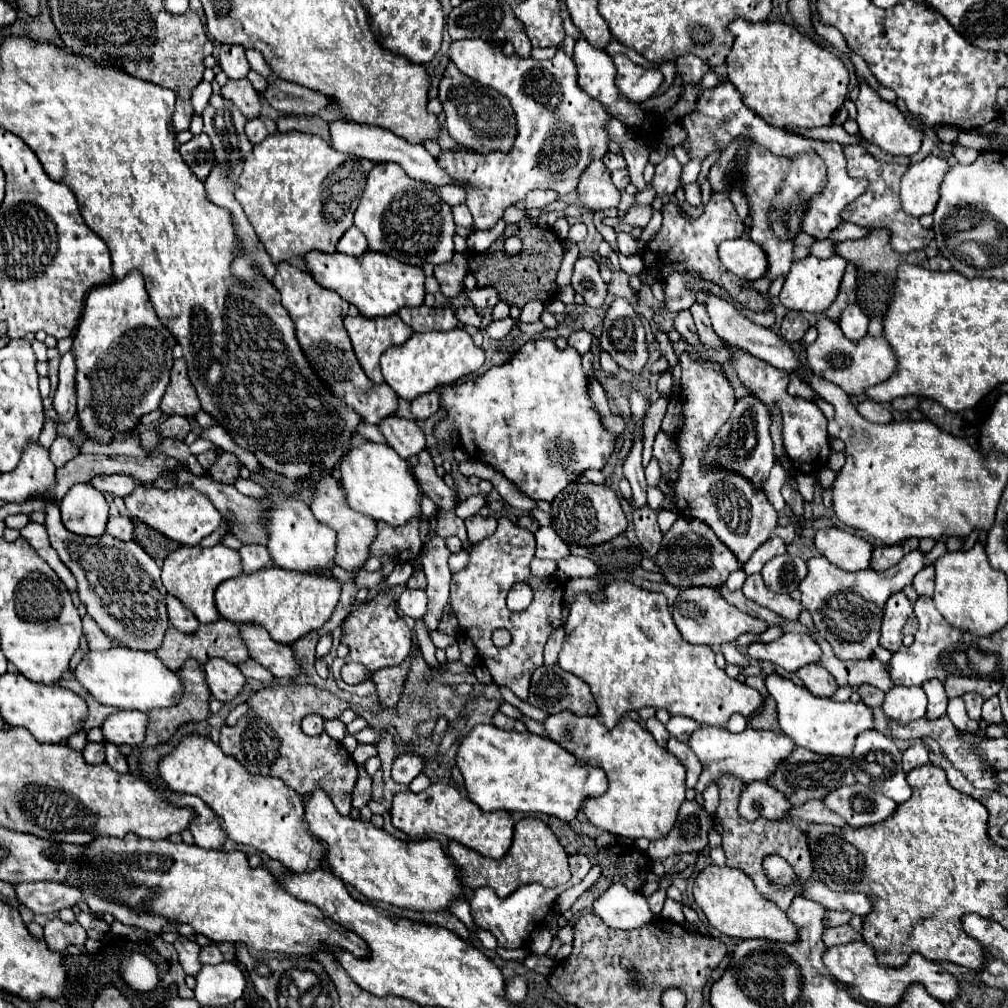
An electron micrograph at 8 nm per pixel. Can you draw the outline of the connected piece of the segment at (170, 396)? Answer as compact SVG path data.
M177 359L171 369L171 383L163 395L161 411L165 415L197 415L201 411L197 391L187 375L185 359Z

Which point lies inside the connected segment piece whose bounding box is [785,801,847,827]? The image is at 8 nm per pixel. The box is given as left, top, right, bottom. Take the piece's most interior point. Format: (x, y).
(813, 811)

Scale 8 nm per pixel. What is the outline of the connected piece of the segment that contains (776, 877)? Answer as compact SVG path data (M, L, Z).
M767 855L763 859L763 869L765 869L767 879L779 887L791 887L791 885L795 887L795 883L799 883L793 867L779 855Z

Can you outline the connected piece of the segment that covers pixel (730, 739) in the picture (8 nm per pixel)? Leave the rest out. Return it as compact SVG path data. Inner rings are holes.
M701 727L691 735L687 745L693 749L693 753L703 765L703 775L699 777L697 787L686 790L686 799L689 801L695 800L697 793L703 793L711 783L717 783L723 775L737 777L745 783L763 781L767 779L767 775L771 775L775 763L779 763L779 759L785 759L795 749L795 743L791 743L791 739L787 739L783 733L745 729L743 733L735 735L723 727Z

